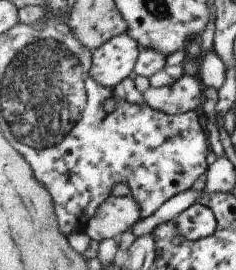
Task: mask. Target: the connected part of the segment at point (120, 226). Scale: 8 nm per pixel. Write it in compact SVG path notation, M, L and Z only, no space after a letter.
M111 196L87 223L86 232L97 245L129 231L141 218L142 207L134 196Z

